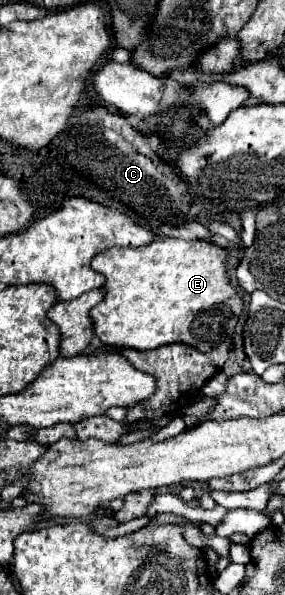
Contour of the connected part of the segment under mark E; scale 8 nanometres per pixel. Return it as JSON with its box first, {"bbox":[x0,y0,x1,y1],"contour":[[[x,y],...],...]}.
{"bbox":[92,238,246,352],"contour":[[[156,238],[152,244],[146,244],[146,246],[138,246],[138,248],[108,248],[104,252],[100,252],[98,256],[94,256],[92,260],[92,268],[100,274],[106,276],[106,298],[104,302],[100,302],[98,306],[92,308],[92,320],[96,324],[96,336],[100,338],[100,342],[104,346],[118,346],[118,348],[134,348],[134,350],[154,350],[154,348],[160,348],[160,346],[166,346],[166,344],[188,344],[200,352],[212,352],[214,348],[218,348],[224,340],[232,340],[234,338],[234,332],[236,332],[236,326],[240,322],[240,318],[244,316],[246,312],[246,306],[244,306],[244,300],[240,298],[238,290],[232,286],[230,278],[228,278],[228,256],[230,256],[230,250],[228,248],[222,248],[214,242],[208,242],[208,240],[182,240],[182,238]]]}

